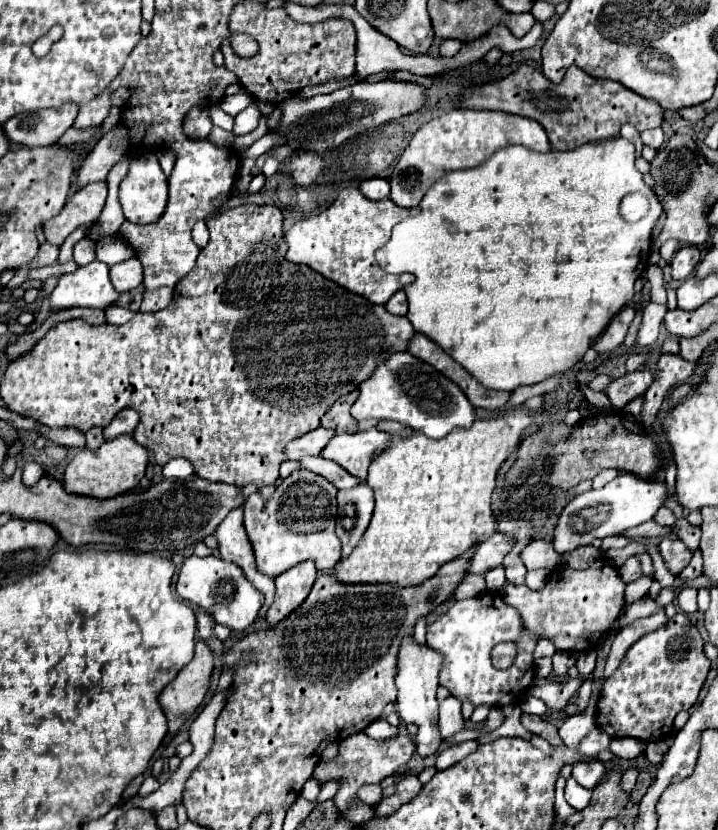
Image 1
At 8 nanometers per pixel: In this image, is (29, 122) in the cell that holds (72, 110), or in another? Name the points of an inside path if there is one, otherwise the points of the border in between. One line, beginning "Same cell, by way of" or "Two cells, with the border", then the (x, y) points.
Same cell, by way of (52, 120)

